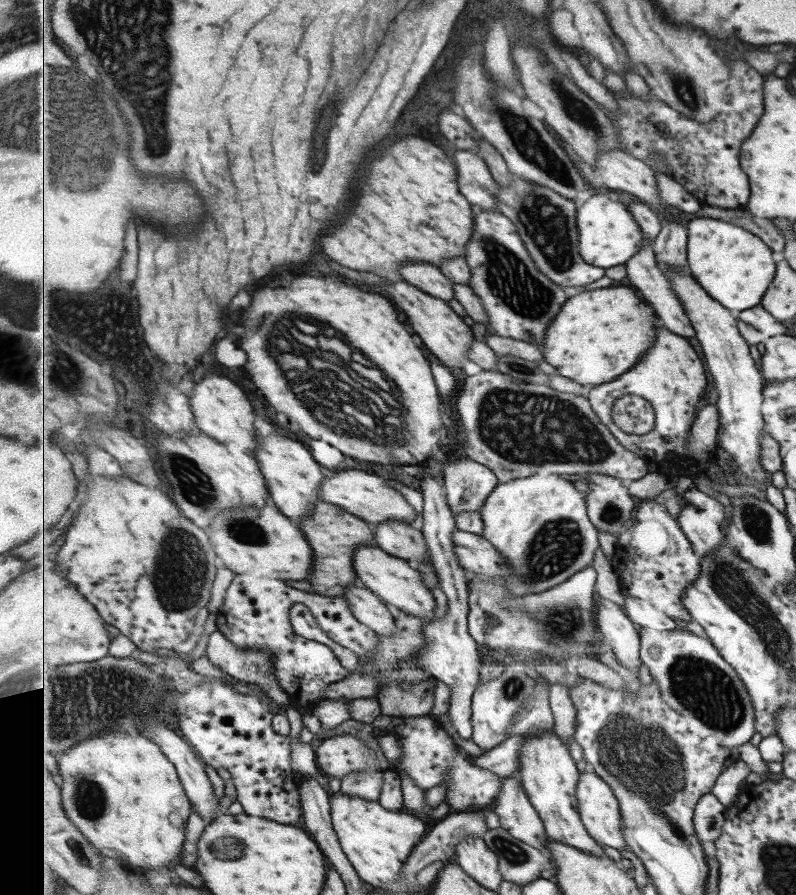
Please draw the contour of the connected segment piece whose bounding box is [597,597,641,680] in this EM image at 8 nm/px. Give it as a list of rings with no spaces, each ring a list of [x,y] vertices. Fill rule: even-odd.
[[[599,597],[599,599],[600,601],[598,602],[597,607],[597,624],[598,627],[601,628],[602,638],[605,639],[611,648],[613,648],[613,654],[615,654],[615,658],[619,660],[621,666],[629,668],[629,670],[631,670],[631,672],[637,676],[638,680],[639,667],[641,665],[641,637],[640,632],[638,631],[638,627],[631,621],[631,618],[627,616],[625,609],[620,604],[607,599],[603,599],[601,597]]]

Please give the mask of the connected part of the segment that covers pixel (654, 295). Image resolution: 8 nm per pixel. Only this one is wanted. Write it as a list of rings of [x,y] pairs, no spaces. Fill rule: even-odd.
[[[645,241],[637,251],[637,254],[632,259],[629,259],[625,265],[631,286],[657,310],[657,314],[663,320],[665,328],[686,339],[696,336],[696,330],[692,327],[691,319],[686,313],[685,307],[683,307],[681,299],[675,295],[675,290],[672,289],[671,283],[664,274],[663,268],[658,263],[653,245]]]

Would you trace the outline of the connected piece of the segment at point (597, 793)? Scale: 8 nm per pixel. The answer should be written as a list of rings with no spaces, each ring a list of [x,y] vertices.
[[[582,766],[578,801],[582,821],[597,842],[617,850],[630,850],[622,831],[622,812],[617,795],[603,777],[587,766]]]

